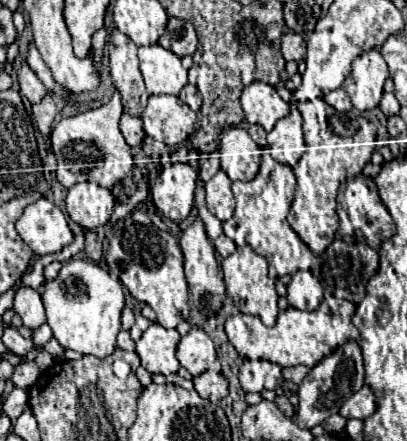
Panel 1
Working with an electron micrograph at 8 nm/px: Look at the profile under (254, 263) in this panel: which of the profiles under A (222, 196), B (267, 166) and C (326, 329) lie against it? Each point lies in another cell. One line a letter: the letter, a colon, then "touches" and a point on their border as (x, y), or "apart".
A: apart
B: touches (259, 255)
C: touches (261, 319)

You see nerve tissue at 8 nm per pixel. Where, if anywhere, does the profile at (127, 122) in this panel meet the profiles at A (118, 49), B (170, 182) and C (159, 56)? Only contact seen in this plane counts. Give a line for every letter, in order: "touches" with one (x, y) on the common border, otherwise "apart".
A: touches (131, 115)
B: apart
C: apart

